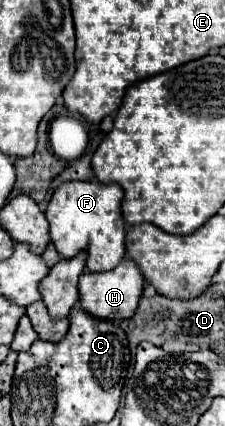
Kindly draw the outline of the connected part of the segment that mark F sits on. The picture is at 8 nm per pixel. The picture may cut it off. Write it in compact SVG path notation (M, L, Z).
M64 182L56 188L46 218L50 222L50 236L62 258L72 258L80 250L88 252L88 270L100 272L114 268L126 256L126 222L122 216L124 192L118 184L100 182Z

